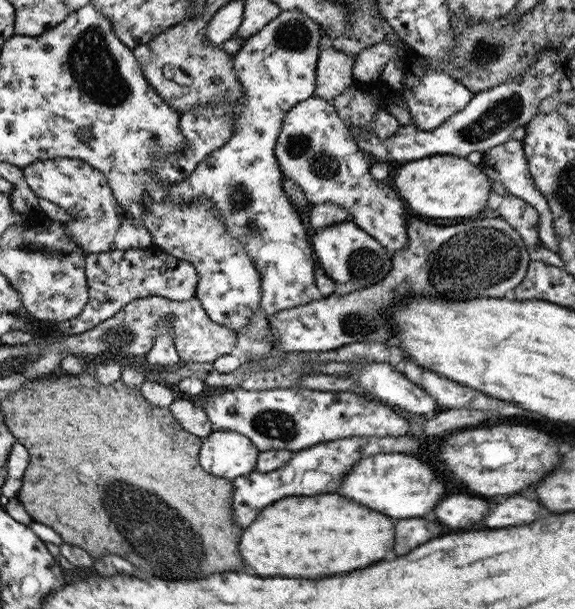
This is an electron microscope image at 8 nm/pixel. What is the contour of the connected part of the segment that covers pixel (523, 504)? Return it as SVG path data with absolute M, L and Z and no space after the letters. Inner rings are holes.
M510 496L504 502L498 502L492 506L492 512L482 522L484 528L508 528L508 526L522 526L528 522L534 522L540 514L542 506L534 500L528 500L524 496Z

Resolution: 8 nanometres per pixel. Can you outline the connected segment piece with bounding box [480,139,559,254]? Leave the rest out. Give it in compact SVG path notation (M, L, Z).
M511 139L504 142L502 145L495 146L483 152L481 168L494 181L500 182L506 189L508 194L525 200L530 206L533 206L539 214L538 232L542 245L548 250L558 254L557 246L559 245L559 238L556 234L553 225L553 214L550 210L550 205L547 203L547 198L540 194L538 188L534 184L526 157L523 152L523 142L518 142Z

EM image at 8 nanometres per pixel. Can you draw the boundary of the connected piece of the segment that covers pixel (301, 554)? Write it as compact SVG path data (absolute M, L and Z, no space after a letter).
M320 494L320 496L292 496L284 498L284 502L276 502L276 506L268 506L264 514L260 514L258 522L252 522L244 530L244 538L240 542L240 554L248 558L248 566L258 576L284 576L284 578L326 578L332 574L352 572L358 568L366 568L374 562L386 558L386 554L394 546L394 520L378 514L370 508L358 506L342 494Z

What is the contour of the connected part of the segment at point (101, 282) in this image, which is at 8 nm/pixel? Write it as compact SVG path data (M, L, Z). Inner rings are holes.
M156 244L146 249L90 253L86 259L86 275L90 284L90 298L84 314L80 314L80 318L56 323L56 330L60 330L65 336L82 334L94 328L140 298L158 296L178 302L190 300L195 297L199 284L198 271L190 262L175 258Z

